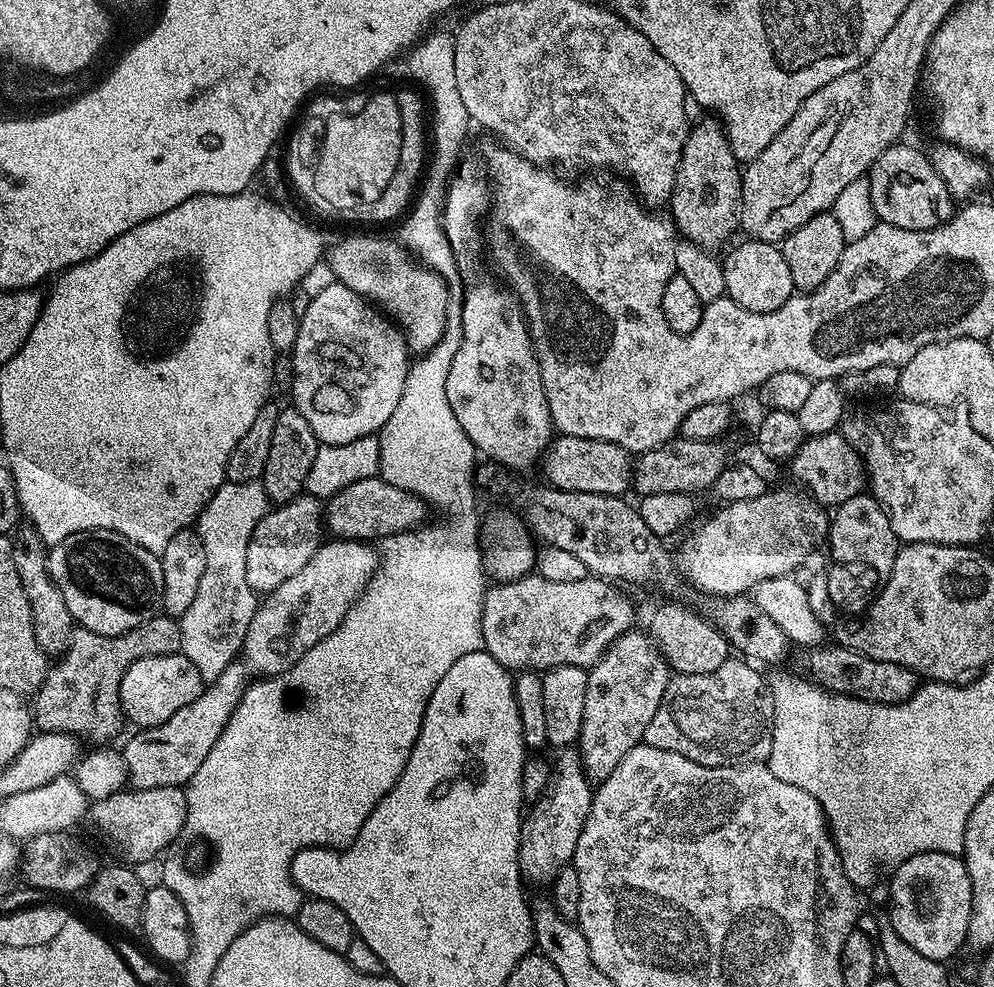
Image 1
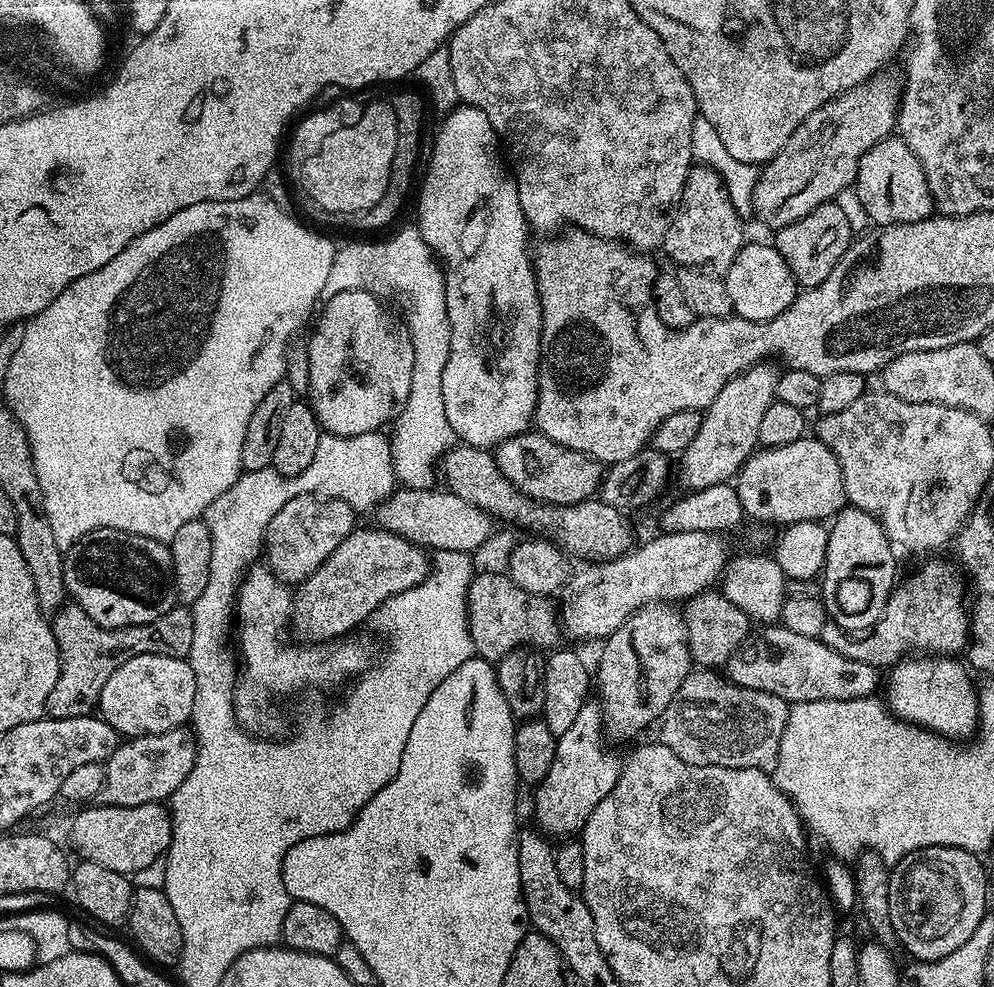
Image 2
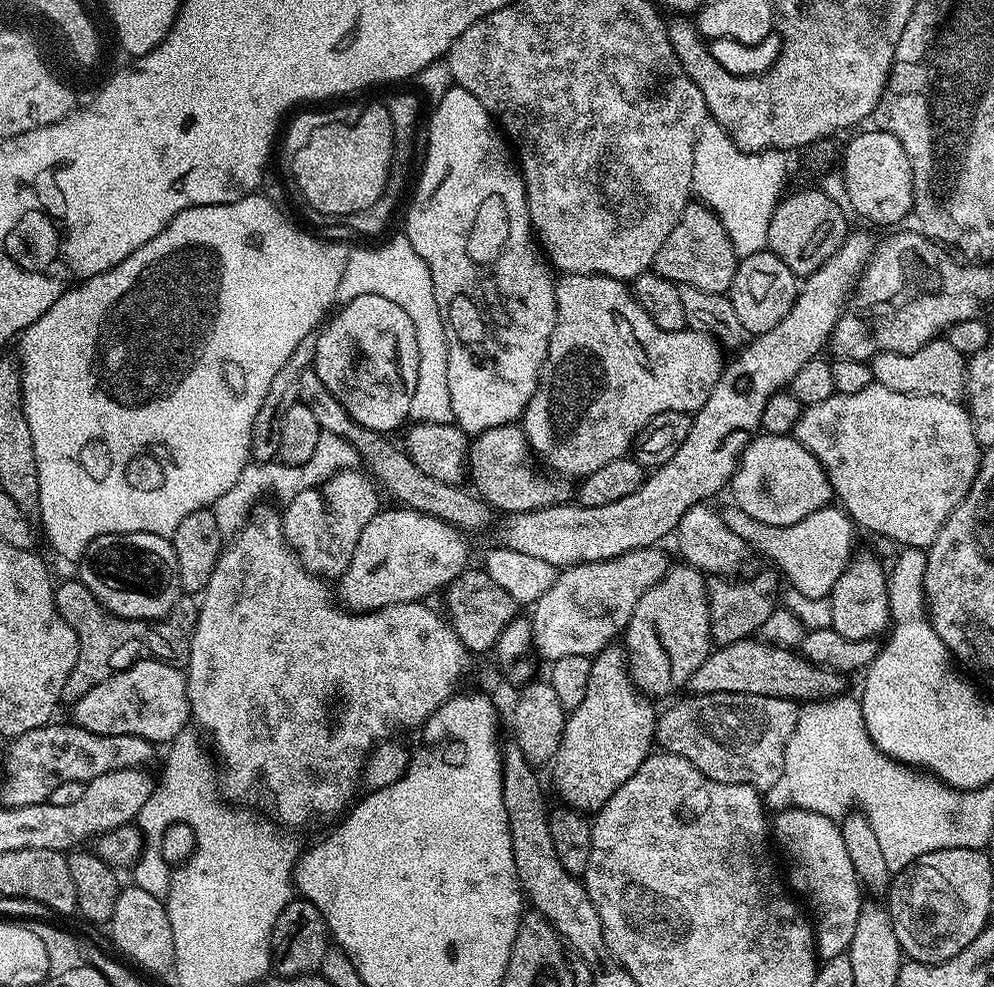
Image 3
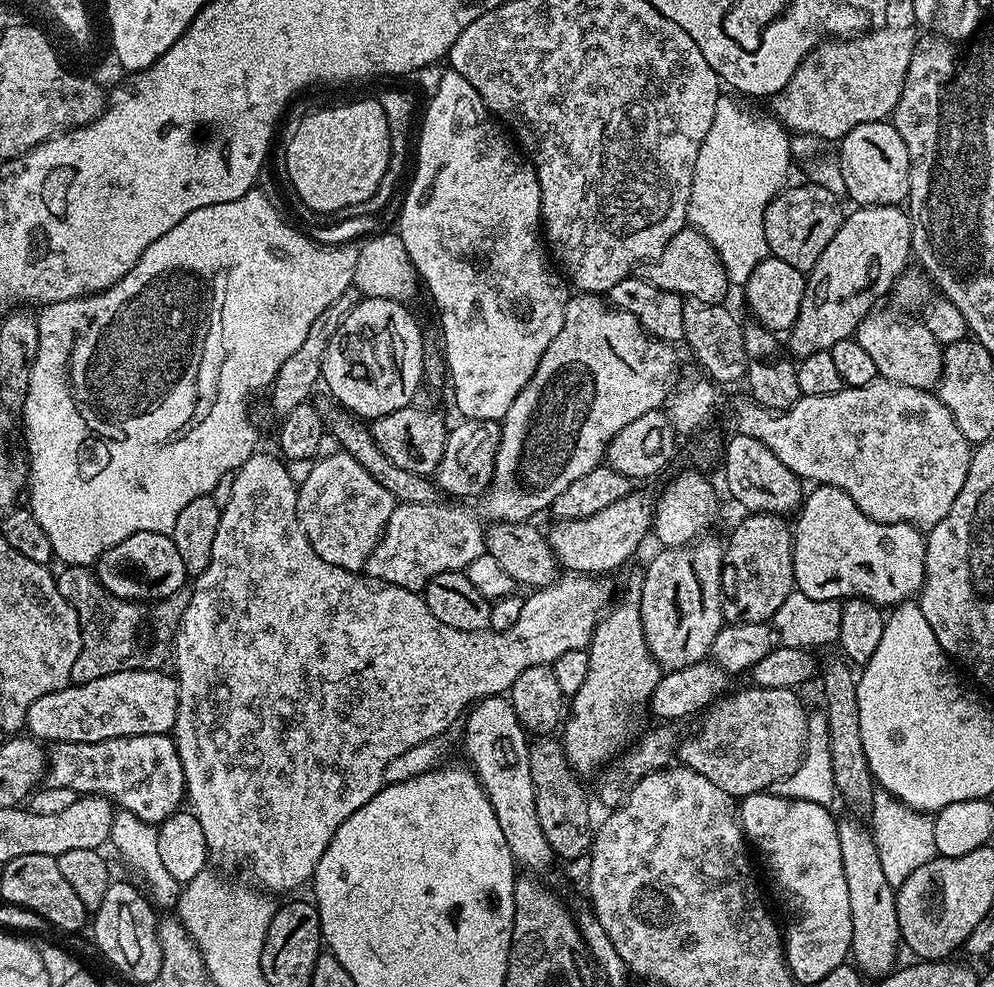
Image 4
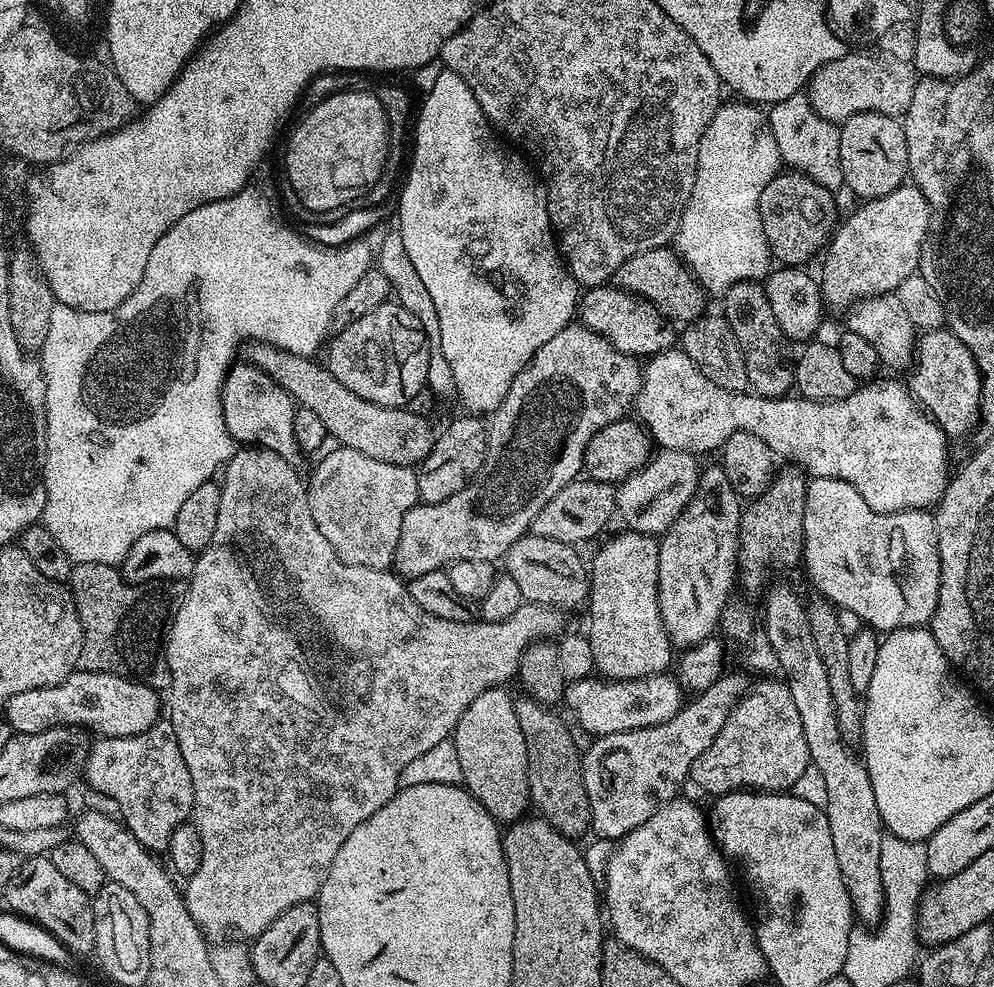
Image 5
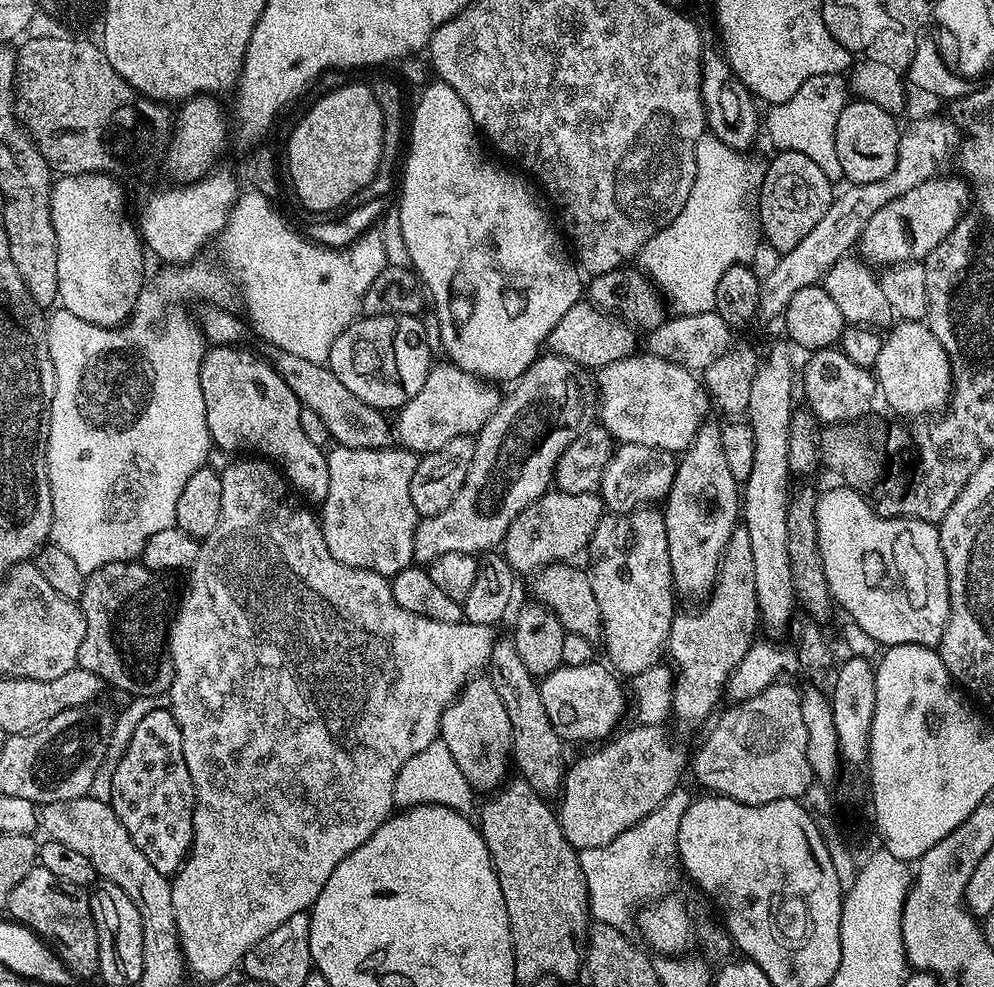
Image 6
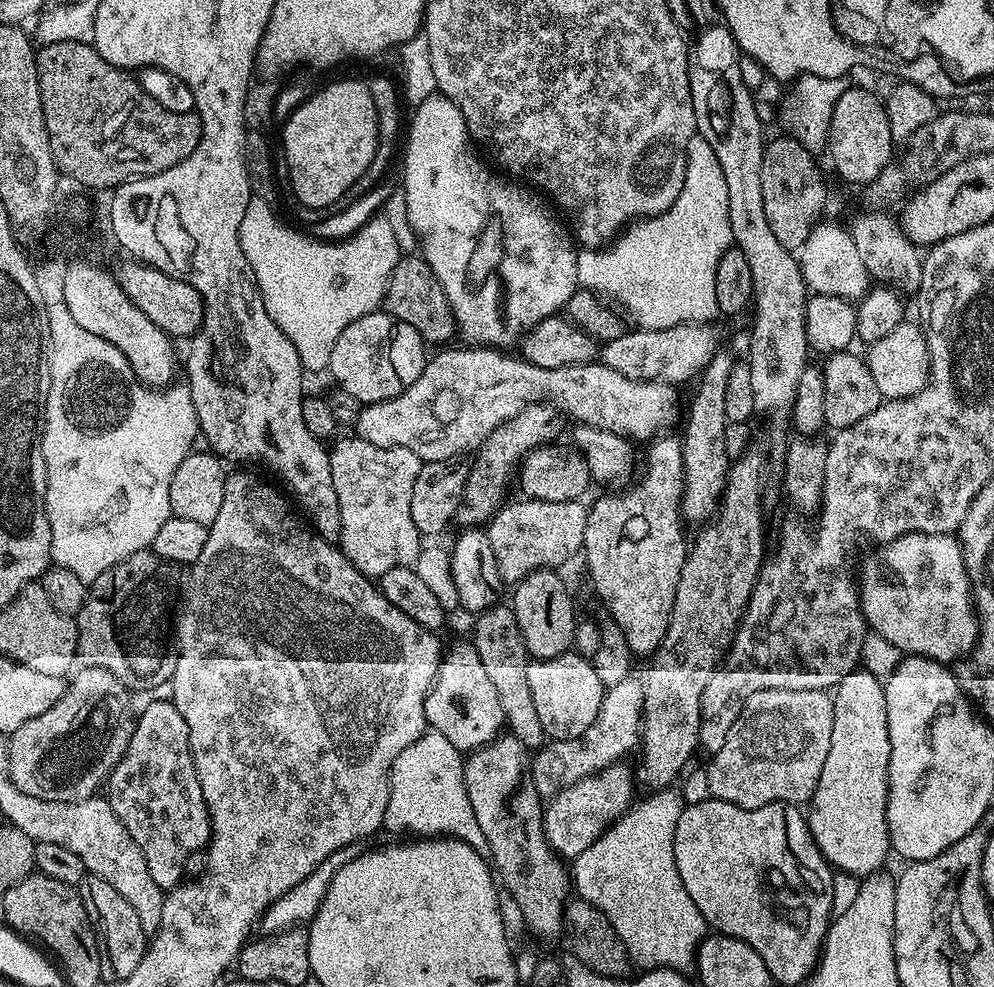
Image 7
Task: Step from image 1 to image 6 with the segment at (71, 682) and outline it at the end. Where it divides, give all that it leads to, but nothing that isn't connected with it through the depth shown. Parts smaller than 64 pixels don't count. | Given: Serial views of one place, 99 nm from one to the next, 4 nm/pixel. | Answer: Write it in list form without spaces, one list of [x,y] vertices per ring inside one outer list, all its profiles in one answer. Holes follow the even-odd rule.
[[[119,560],[110,562],[84,577],[84,589],[78,601],[80,613],[86,618],[86,638],[78,650],[78,665],[98,674],[105,685],[128,692],[129,697],[153,696],[168,692],[172,687],[172,656],[168,652],[168,633],[174,619],[172,588],[165,577],[151,572],[143,562]]]

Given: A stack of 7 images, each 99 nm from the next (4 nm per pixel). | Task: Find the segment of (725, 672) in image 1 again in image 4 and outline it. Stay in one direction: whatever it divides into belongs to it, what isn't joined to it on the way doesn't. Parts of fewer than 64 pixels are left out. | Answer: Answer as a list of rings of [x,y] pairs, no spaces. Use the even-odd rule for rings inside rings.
[[[747,686],[733,696],[727,695],[707,709],[700,729],[689,740],[681,739],[678,744],[678,760],[683,767],[693,768],[702,778],[710,778],[714,786],[726,790],[733,798],[743,798],[771,789],[784,777],[794,774],[808,747],[808,717],[804,704],[791,688],[757,688]]]

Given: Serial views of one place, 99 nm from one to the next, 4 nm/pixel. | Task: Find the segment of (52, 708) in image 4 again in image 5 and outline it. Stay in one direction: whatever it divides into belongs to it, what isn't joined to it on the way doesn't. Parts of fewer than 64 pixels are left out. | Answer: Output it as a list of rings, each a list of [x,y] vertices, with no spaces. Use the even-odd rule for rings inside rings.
[[[77,670],[69,674],[58,686],[49,688],[39,688],[38,690],[26,690],[23,694],[14,694],[8,703],[3,705],[3,719],[6,721],[13,733],[25,736],[26,734],[38,734],[51,728],[79,728],[87,730],[89,733],[106,736],[133,736],[142,734],[146,730],[153,728],[162,716],[162,696],[161,693],[141,682],[136,678],[127,676],[115,676],[105,672],[86,672]]]

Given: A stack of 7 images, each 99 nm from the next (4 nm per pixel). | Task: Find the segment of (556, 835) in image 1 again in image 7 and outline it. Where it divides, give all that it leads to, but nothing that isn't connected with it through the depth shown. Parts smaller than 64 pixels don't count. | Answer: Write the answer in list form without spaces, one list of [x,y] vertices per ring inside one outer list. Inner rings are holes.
[[[661,434],[647,448],[648,457],[642,460],[645,476],[640,481],[637,479],[627,490],[613,491],[616,492],[613,496],[604,496],[590,504],[582,549],[582,557],[588,563],[588,576],[604,603],[603,611],[618,622],[622,634],[626,634],[630,650],[637,657],[645,658],[655,653],[666,634],[672,617],[674,594],[678,590],[678,578],[688,556],[686,540],[684,544],[686,521],[680,514],[680,495],[684,492],[684,445],[672,434]]]

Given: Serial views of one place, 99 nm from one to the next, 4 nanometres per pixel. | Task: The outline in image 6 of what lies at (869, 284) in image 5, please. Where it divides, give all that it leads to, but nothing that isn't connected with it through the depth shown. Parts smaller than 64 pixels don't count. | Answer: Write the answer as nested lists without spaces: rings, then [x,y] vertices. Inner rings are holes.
[[[937,175],[935,178],[906,190],[900,198],[886,202],[866,228],[858,241],[858,252],[869,265],[891,266],[909,262],[923,262],[928,255],[954,230],[970,204],[970,185],[959,175]]]

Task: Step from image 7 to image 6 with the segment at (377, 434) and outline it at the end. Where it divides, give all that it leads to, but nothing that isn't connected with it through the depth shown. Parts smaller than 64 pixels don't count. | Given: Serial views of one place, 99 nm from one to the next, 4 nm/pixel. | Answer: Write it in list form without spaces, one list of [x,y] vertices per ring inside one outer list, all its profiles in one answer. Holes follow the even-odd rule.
[[[633,354],[610,366],[599,369],[594,376],[594,384],[600,387],[600,420],[599,423],[611,433],[613,441],[620,444],[641,444],[673,454],[683,453],[689,448],[698,434],[700,425],[705,423],[704,416],[710,409],[710,397],[701,377],[691,368],[658,358],[651,354]],[[451,362],[433,363],[426,382],[410,402],[399,409],[397,420],[394,420],[394,436],[408,451],[427,454],[446,446],[450,438],[459,436],[475,437],[494,410],[500,404],[502,392],[492,382],[485,382],[479,376],[471,376],[457,364]]]

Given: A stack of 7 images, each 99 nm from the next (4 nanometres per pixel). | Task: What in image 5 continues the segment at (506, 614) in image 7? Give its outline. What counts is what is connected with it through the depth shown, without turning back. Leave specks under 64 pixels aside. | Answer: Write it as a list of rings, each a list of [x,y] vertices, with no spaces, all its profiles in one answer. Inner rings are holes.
[[[527,694],[514,699],[514,714],[518,714],[518,726],[522,726],[522,738],[526,738],[526,762],[528,763],[528,798],[541,820],[545,820],[558,834],[569,838],[580,838],[589,831],[591,818],[586,798],[586,786],[582,782],[582,752],[576,749],[572,732],[555,716],[551,707],[540,704]]]

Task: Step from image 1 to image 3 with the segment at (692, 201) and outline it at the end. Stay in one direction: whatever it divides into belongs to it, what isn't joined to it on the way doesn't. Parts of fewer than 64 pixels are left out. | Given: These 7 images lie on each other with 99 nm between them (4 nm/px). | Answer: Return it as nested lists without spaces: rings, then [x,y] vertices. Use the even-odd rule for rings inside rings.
[[[689,202],[674,230],[670,230],[670,238],[662,242],[662,250],[658,250],[656,255],[654,271],[678,285],[698,286],[698,290],[724,294],[732,285],[737,263],[736,252],[716,213],[711,212],[705,204]]]

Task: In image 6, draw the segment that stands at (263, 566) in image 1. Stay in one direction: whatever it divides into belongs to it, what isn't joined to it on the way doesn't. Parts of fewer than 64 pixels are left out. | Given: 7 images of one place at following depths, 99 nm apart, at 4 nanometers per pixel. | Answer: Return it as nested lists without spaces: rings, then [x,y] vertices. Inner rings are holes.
[[[336,446],[333,447],[333,449],[333,452],[329,451],[327,453],[328,469],[330,470],[330,490],[318,508],[320,529],[326,538],[326,546],[330,550],[330,554],[334,554],[334,558],[338,558],[338,562],[342,562],[346,566],[370,570],[371,572],[377,572],[389,578],[397,576],[402,570],[413,567],[414,534],[416,533],[418,517],[414,510],[414,502],[410,498],[410,482],[414,478],[414,470],[418,463],[417,453],[410,452],[403,446],[389,446],[387,448],[375,448],[374,450],[354,450],[353,448],[341,448]]]

